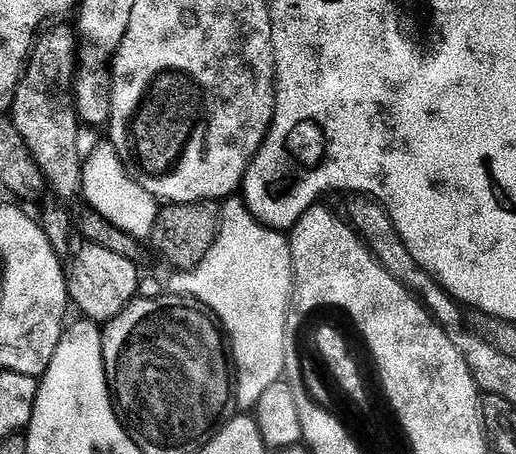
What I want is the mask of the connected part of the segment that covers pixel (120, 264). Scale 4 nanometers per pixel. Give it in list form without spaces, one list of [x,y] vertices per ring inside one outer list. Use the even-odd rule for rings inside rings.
[[[87,243],[68,274],[68,296],[85,319],[99,325],[114,320],[140,292],[140,271],[131,257],[116,254],[99,244]]]

